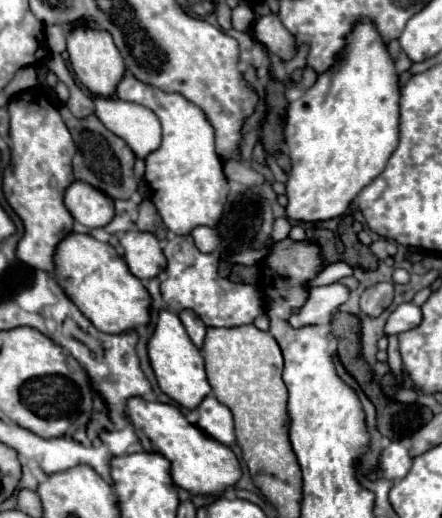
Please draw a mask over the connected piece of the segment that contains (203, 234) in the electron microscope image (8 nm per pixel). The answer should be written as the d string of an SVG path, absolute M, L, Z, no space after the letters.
M198 226L198 228L194 228L190 234L192 234L192 238L194 238L194 244L196 244L198 250L202 250L202 252L214 252L214 250L218 248L218 244L220 244L220 238L218 238L216 230L212 230L212 228Z

